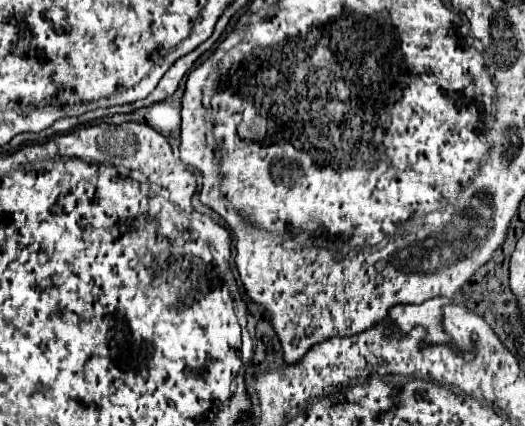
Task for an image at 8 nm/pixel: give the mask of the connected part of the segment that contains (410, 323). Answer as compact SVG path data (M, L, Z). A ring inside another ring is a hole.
M458 294L454 300L444 298L430 298L422 304L398 304L390 310L388 320L398 322L402 332L410 332L416 324L424 326L428 330L428 342L448 342L450 338L442 330L442 304L446 302L464 302L464 296Z

